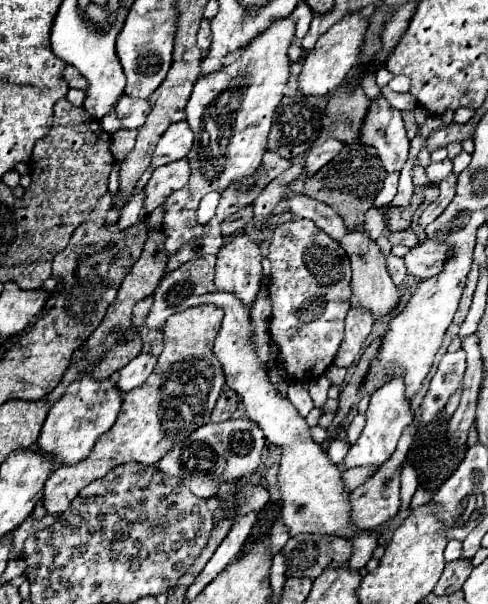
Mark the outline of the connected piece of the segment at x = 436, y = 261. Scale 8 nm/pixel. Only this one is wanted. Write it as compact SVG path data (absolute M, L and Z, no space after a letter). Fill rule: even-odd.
M426 241L422 245L416 245L408 251L408 255L404 257L408 273L418 277L418 279L428 279L434 277L436 273L442 271L444 261L448 261L448 249L444 249L444 245L440 245L440 241Z

